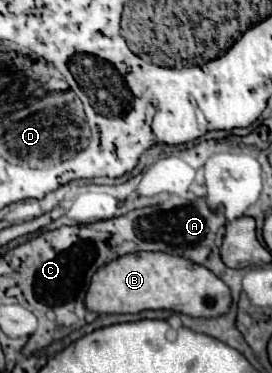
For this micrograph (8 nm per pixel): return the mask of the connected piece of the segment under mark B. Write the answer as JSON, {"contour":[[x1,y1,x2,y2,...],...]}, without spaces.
{"contour":[[139,251,107,263,93,275,85,305,93,313,141,313,145,309,171,309,191,317,219,317,231,307,229,287,207,267,179,255]]}

